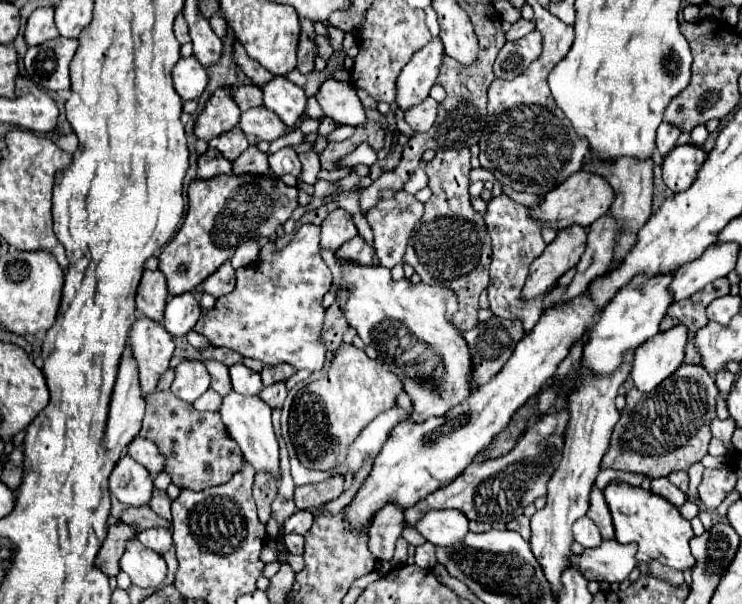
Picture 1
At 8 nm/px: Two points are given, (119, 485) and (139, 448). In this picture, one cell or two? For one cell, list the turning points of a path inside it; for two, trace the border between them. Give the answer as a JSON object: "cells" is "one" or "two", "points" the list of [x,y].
{"cells":"two","points":[[125,455],[131,456],[136,462],[142,464],[142,466],[153,477]]}

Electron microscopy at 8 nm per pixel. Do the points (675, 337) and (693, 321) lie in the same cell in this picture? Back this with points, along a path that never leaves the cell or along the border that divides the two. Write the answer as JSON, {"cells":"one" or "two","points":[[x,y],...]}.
{"cells":"two","points":[[659,333],[665,332],[666,330],[669,330],[670,328],[679,325],[685,326],[688,329],[688,339],[685,347],[685,356],[683,363]]}

